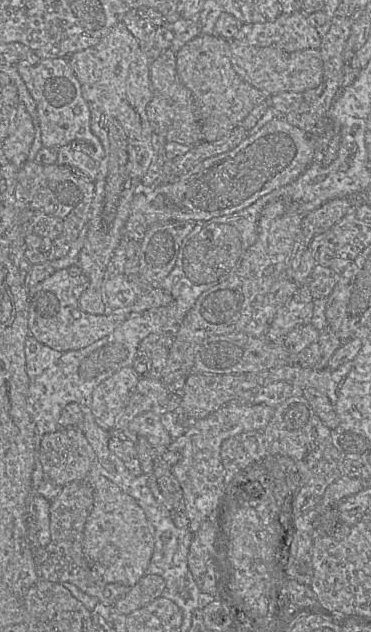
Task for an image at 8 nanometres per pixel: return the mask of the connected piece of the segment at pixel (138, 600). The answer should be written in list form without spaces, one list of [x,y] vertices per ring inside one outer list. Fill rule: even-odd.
[[[145,574],[117,603],[115,609],[126,616],[160,597],[165,580],[155,574]]]

